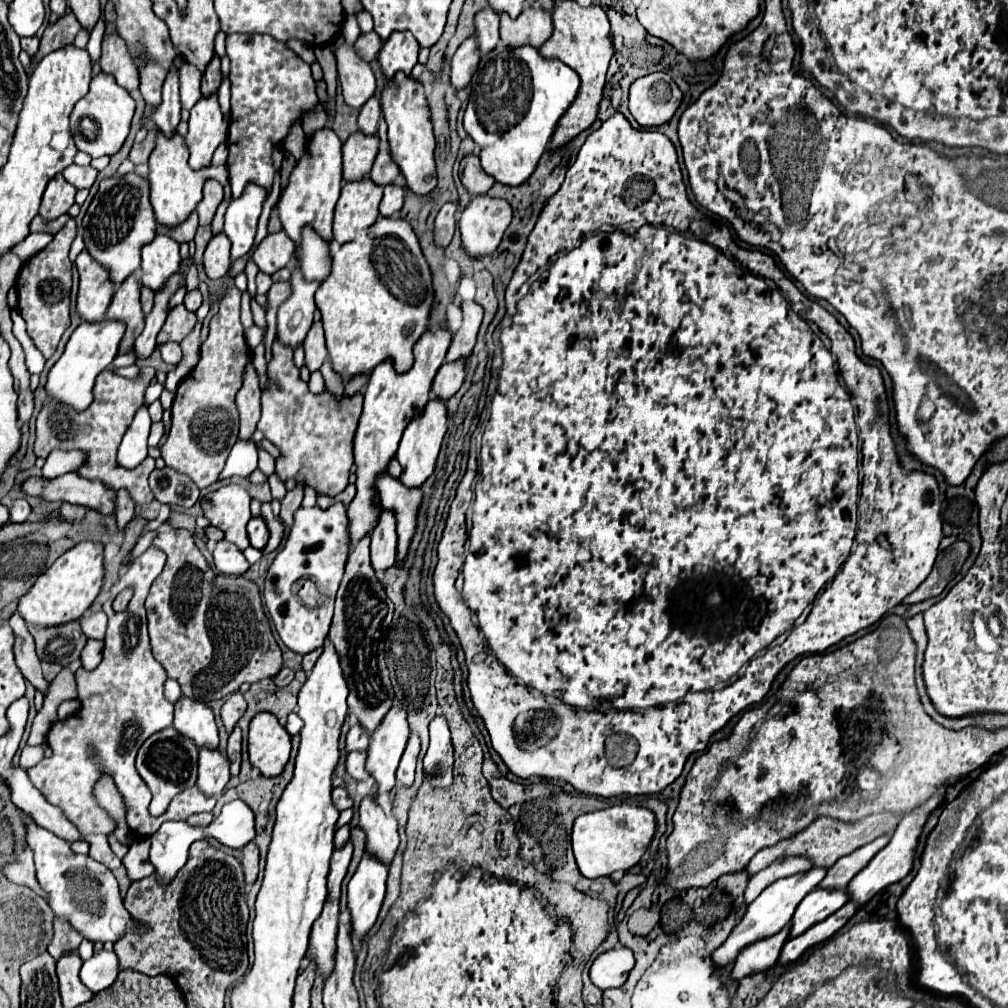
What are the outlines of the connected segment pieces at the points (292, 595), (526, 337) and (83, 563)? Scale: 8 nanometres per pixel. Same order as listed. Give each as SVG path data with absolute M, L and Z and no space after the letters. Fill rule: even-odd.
M332 504L326 510L318 506L312 508L300 506L294 512L294 524L286 538L286 544L274 558L264 580L264 604L282 642L290 650L298 654L308 654L324 644L330 630L334 598L344 576L348 554L350 554L350 518L346 516L344 504ZM300 578L310 578L316 584L316 590L322 594L320 602L314 608L308 608L302 602L302 598L296 592L292 592L292 584Z
M616 112L616 114L614 114L614 116L610 116L610 118L608 118L608 120L606 120L606 122L604 122L604 124L602 124L602 126L600 126L600 128L598 128L598 130L596 130L596 132L592 132L592 134L590 134L590 136L588 136L588 138L586 138L586 142L584 142L584 146L582 146L582 148L580 148L580 152L578 152L578 160L576 160L576 162L574 162L574 164L572 164L572 166L570 166L570 168L568 168L568 172L566 172L566 180L564 180L564 184L562 184L562 186L560 186L560 190L558 190L558 192L556 192L556 194L554 194L554 196L552 196L552 198L548 198L548 200L546 200L546 204L544 204L544 208L542 208L542 212L540 212L540 214L538 214L538 220L536 220L536 226L534 226L534 230L532 230L532 232L530 232L530 236L528 236L528 244L526 244L526 250L524 250L524 254L522 254L522 260L520 260L520 264L518 264L518 268L516 268L516 270L514 270L514 276L512 276L512 280L510 280L510 282L509 282L509 284L508 284L508 286L507 286L507 289L506 289L506 292L505 292L505 302L506 302L506 314L505 314L505 316L504 316L504 318L503 318L503 320L502 320L502 321L501 321L501 322L500 322L500 324L499 324L499 326L498 326L498 327L497 327L497 329L496 329L496 330L495 330L495 331L494 331L494 333L493 333L493 339L494 339L494 340L495 340L495 341L498 341L498 339L499 339L499 334L500 334L500 332L501 332L501 330L502 330L502 329L503 329L503 328L504 328L504 330L502 330L502 336L500 336L500 342L502 342L502 355L501 355L501 349L496 349L496 351L495 351L495 353L494 353L494 356L493 356L493 358L492 358L492 370L493 370L493 371L495 371L495 370L498 370L498 369L500 369L500 368L501 368L501 366L502 366L502 370L500 370L500 378L498 378L498 388L488 388L488 391L487 391L487 399L488 399L488 401L491 401L491 397L492 397L492 404L490 404L490 420L488 420L488 426L486 426L486 432L484 432L484 438L482 438L482 450L480 450L480 460L478 460L478 456L479 456L479 452L478 452L478 448L476 448L476 444L474 444L474 443L473 443L473 442L472 442L472 440L471 440L471 446L470 446L470 453L469 453L469 458L468 458L468 468L466 468L466 474L464 474L464 478L462 478L462 480L460 480L460 484L458 484L458 490L456 490L456 498L454 498L454 502L452 502L452 506L450 506L450 512L448 512L448 518L446 518L446 528L444 528L444 534L442 534L442 540L440 540L440 544L438 544L438 564L436 564L436 570L434 570L434 598L436 598L436 602L438 602L438 606L440 606L440 610L442 610L442 612L444 612L444 614L446 614L446 616L448 616L448 618L450 618L450 624L452 624L452 628L454 628L454 632L456 632L456 634L458 634L458 640L460 640L460 646L462 646L462 650L464 650L464 654L466 654L466 666L468 666L468 688L470 688L470 696L472 696L472 702L474 702L474 708L476 708L476 710L478 710L478 716L480 716L480 718L482 718L482 720L484 720L484 722L486 722L486 730L488 730L488 732L490 732L490 740L492 740L492 748L494 748L494 750L496 750L496 752L498 752L498 754L500 754L500 758L502 758L502 760L504 760L504 764L506 764L506 766L508 766L508 768L510 768L510 772L512 772L512 774L516 774L516 776L518 776L518 778L532 778L532 776L540 776L540 778L546 778L546 780L564 780L564 782L568 782L568 784L570 784L570 786L574 786L574 788L576 788L576 790L578 790L578 792L582 792L582 794L590 794L590 796L604 796L604 798L610 798L610 796L620 796L620 794L634 794L634 796L636 796L636 794L654 794L654 792L660 792L660 790L664 790L664 788L666 788L666 786L668 786L668 784L672 784L672 782L674 782L674 780L676 780L676 778L678 778L678 776L680 776L680 772L682 772L682 768L684 768L684 762L686 762L686 758L688 758L688 754L692 754L692 752L697 752L697 751L699 751L699 752L701 752L701 751L704 751L704 750L705 750L705 749L706 749L706 748L707 748L707 746L708 746L708 738L710 738L710 736L712 736L712 734L714 734L714 732L716 732L716 730L720 730L720 728L724 728L724 726L726 726L726 722L728 722L728 720L730 720L730 718L732 718L732 716L734 716L734 714L738 714L738 712L740 712L740 710L744 710L744 708L746 708L746 706L750 706L750 704L754 704L754 702L760 702L760 700L762 700L762 698L764 698L764 696L766 696L766 694L768 694L768 690L770 690L770 686L772 686L772 682L774 682L774 678L776 678L776 674L778 674L778 672L780 672L780 670L782 670L782 668L784 668L784 666L786 666L786 664L788 664L788 662L790 662L790 660L794 660L794 658L798 658L798 656L804 656L804 654L816 654L816 652L824 652L824 650L826 650L826 648L830 648L830 646L834 646L834 644L838 644L838 642L840 642L840 640L842 640L842 638L846 638L846 636L850 636L850 634L854 634L854 632L858 632L858 630L862 630L862 628L868 628L868 626L872 626L872 624L874 624L874 622L878 622L878 620L880 620L880 618L882 618L882 616L886 616L886 614L890 614L890 612L892 612L892 610L894 610L894 606L896 606L896 604L900 604L900 602L902 602L902 600L904 600L904 598L906 598L906 596L908 596L908 594L910 594L910 592L914 592L914 590L916 590L916 588L918 588L918 586L920 586L920 584L922 584L922 582L924 582L924 580L926 580L926 578L928 578L928 574L930 574L930 570L932 570L932 566L934 566L934 560L936 560L936 556L938 556L938 544L940 544L940 542L941 542L941 540L942 540L942 538L943 538L943 533L942 533L942 526L943 526L943 521L944 521L944 520L943 520L943 516L942 516L942 508L941 508L941 503L942 503L942 493L941 493L941 491L940 491L940 488L938 488L938 482L936 482L936 476L934 476L934 474L926 474L926 472L914 472L914 470L906 470L906 468L904 468L904 466L902 466L902 464L900 464L900 460L898 460L898 454L896 454L896 448L894 448L894 440L892 440L892 434L890 434L890 406L888 406L888 392L886 392L886 386L884 386L884 380L882 380L882 374L880 374L880 370L878 370L878 368L876 368L876 366L868 366L868 364L864 364L864 362L862 362L862 360L860 360L860 358L858 358L858 354L856 354L856 348L854 348L854 338L852 338L852 336L850 336L850 332L848 332L848 330L846 330L846 328L844 328L844 326L842 326L842 324L840 324L840 322L838 322L838 320L836 320L836 318L834 318L834 316L832 316L832 314L830 314L830 312L828 312L828 310L824 310L824 308L822 308L822 306L820 306L820 304L818 304L818 302L814 302L814 300L808 300L808 298L806 298L806 296L804 296L804 294L802 294L802 292L798 292L798 290L796 290L796 286L794 286L794 284L792 284L792 280L790 280L790 282L788 282L788 278L786 278L786 276L784 276L784 272L782 272L782 270L780 270L780 268L778 268L778 264L776 264L776 262L774 262L774 258L772 258L772 256L768 256L768 254L764 254L764 252L760 252L760 250L746 250L746 248L740 248L740 246L738 246L738 244L736 244L736 242L734 242L734 238L732 238L732 234L730 234L730 230L728 230L728 226L716 226L716 224L712 224L712 222L710 222L710 220L708 220L708 218L706 218L706 216L704 216L704 214L702 214L702 212L700 212L700 210L698 210L698 208L696 208L696 206L694 206L694 204L692 204L692 202L690 202L690 200L688 200L688 194L686 194L686 186L684 186L684 180L682 180L682 172L680 172L680 164L678 164L678 152L676 152L676 148L674 148L674 144L672 144L672 142L670 142L670 140L668 140L668 138L666 138L666 136L664 136L664 134L660 134L660 132L652 132L652 130L634 130L634 128L632 128L632 126L630 126L630 122L628 122L628 120L626 120L626 118L624 118L624 114L620 114L620 112ZM640 218L642 218L642 220L646 220L646 222L648 222L648 224L644 224L644 226L640 226L640 228L628 228L628 230L624 230L624 232L622 232L622 230L620 230L620 232L616 232L616 230L614 230L614 232L596 232L596 230L598 230L598 228L602 228L602 226L604 226L604 224L608 224L608 226L614 226L614 228L616 228L616 226L620 226L620 224L626 224L626 222L632 222L632 220L640 220ZM658 226L672 226L672 228L694 228L694 230L696 230L696 228L698 228L698 232L696 232L696 238L686 238L686 236L682 236L682 234L680 234L680 232L670 232L670 230L666 230L666 228L658 228ZM572 248L574 248L574 252L566 252L566 254L562 254L562 256L558 256L558 258L554 258L554 260L552 260L552 262L550 262L550 268L548 268L548 270L546 270L546 272L544 272L544 274L542 274L542 276L540 276L540 278L538 278L538 280L536 280L536 282L534 282L534 284L532 284L532 286L530 286L530 290L528 290L528 294L526 294L526 296L522 296L522 300L520 300L520 302L518 302L518 306L516 306L516 304L517 304L517 300L516 300L516 297L515 297L515 295L516 295L516 294L517 294L517 292L518 292L518 290L519 290L519 289L520 289L520 286L522 286L522 284L524 284L524 282L526 282L526 280L528 280L528 278L530 278L530 276L532 276L532 274L534 274L534 272L536 272L536 270L538 270L538 268L542 268L542 266L546 266L546 262L548 262L548 260L550 260L550 258L552 258L552 256L554 256L554 254L556 254L556 252L560 252L560 250L572 250ZM786 292L796 292L796 298L788 298L788 296L786 296ZM806 320L814 320L814 322L816 322L816 324L818 324L818 328L820 328L820 330L822 330L822 332L824 332L824 334L826 334L826 336L828 336L828 338L830 338L830 342L832 342L832 348L830 348L830 350L828 350L828 348L826 348L826 346L824 346L824 344L822 344L822 340L820 340L820 338L818 338L818 336L816 336L816 334L814 334L814 332L812 332L812 328L810 328L810 326L808 326L808 322L806 322ZM834 362L836 362L836 366L838 366L838 370L840 370L840 376L842 376L842 380L844 380L844 384L846 384L846 388L848 388L848 392L850 392L850 394L852 394L852 404L854 404L854 408L856 408L856 412L858 412L858 414L856 414L856 422L854 422L854 408L852 408L852 404L850 404L850 394L848 394L848 392L846 392L846 388L844 388L844 386L842 386L842 384L840 384L840 380L838 380L838 372L834 372ZM856 424L858 424L858 428L860 428L860 430L862 430L862 454L864 454L864 460L862 460L862 490L860 490L860 504L858 504L858 488L860 488L860 478L858 478L858 472L860 472L860 470L858 470L858 430L856 430ZM473 499L474 499L474 506L472 506L472 510L474 510L474 518L472 518L472 530L470 530L470 534L468 534L468 533L467 533L467 529L466 529L466 520L464 520L464 518L466 518L466 510L468 510L468 508L469 508L469 507L470 507L470 506L471 506L471 505L472 505L472 500L473 500ZM854 536L856 536L856 542L858 542L858 546L856 546L856 550L854 550L854 552L852 552L852 554L850 554L850 548L852 548L852 542L854 542ZM880 536L886 536L886 540L888 540L888 544L890 544L890 546L888 546L888 548L886 548L886 546L882 546L882 544L880 544ZM818 590L820 590L820 591L819 591L819 594L821 594L821 593L822 593L822 596L820 596L820 598L816 598L816 602L814 602L814 608L812 608L812 607L813 607L813 603L811 603L811 604L810 604L810 602L812 602L812 600L814 600L814 596L816 596L816 594L818 594ZM800 614L806 614L806 622L804 622L804 624L802 624L802 626L796 626L796 628L794 628L794 630L792 630L792 632L788 632L788 630L790 630L790 628L792 628L792 626L794 626L794 622L796 622L796 618L798 618L798 616L800 616ZM746 662L748 662L748 666L746 666L746 668L744 668L744 672L742 672L742 674L740 674L740 676L738 676L738 680L736 680L736 682L732 682L732 684L728 684L728 686L726 686L726 688L722 688L722 690L708 690L708 688L714 688L714 686L716 686L716 684L718 684L718 682L726 682L726 680L728 680L728 678L732 678L732 676L734 676L734 674L738 674L738 670L740 670L740 668L742 668L742 666L744 666L744 664L746 664ZM532 710L534 710L534 714L532 714L532 716L544 716L544 720L536 720L536 726L534 726L534 720L532 720L532 736L530 736L530 734L522 734L522 732L516 732L516 720L518 720L518 716L520 716L520 714L530 714L530 712L532 712Z
M80 542L64 552L48 570L40 574L34 586L20 598L18 614L26 624L34 626L56 626L80 618L94 598L98 596L104 582L104 546L100 542Z

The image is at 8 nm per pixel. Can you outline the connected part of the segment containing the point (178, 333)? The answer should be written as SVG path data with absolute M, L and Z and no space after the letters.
M184 304L172 308L170 310L170 316L166 318L164 328L158 334L158 342L164 344L164 342L170 340L170 342L178 342L180 344L194 330L196 322L198 322L196 320L196 314L190 312L190 310L186 310Z

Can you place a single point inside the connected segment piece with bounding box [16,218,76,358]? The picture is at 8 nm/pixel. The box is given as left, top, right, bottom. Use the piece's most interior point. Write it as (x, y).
(43, 285)

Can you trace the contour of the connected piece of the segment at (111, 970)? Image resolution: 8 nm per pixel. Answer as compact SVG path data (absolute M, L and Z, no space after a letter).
M106 950L96 952L90 960L82 964L82 970L80 970L82 982L92 992L100 992L112 986L116 976L118 976L118 958L114 952L106 952Z

